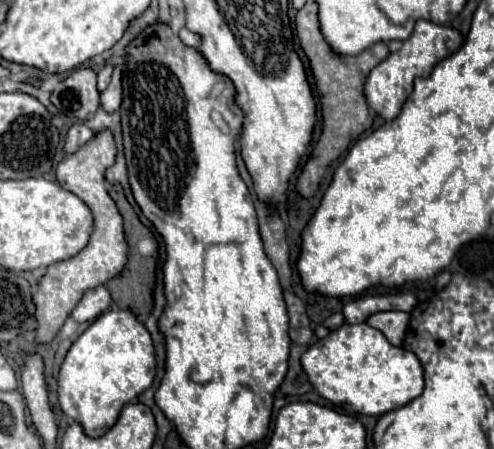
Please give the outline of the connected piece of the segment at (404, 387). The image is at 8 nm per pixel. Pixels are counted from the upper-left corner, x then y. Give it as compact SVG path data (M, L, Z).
M345 323L315 341L301 357L301 365L321 397L347 413L383 415L423 393L423 367L415 353L403 351L367 323Z

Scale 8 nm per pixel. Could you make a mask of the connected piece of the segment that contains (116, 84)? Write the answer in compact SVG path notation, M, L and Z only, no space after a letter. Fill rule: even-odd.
M115 67L113 71L113 79L109 83L109 87L100 94L100 105L107 112L119 111L119 105L123 101L123 89L121 89L121 75L123 75L123 67Z

